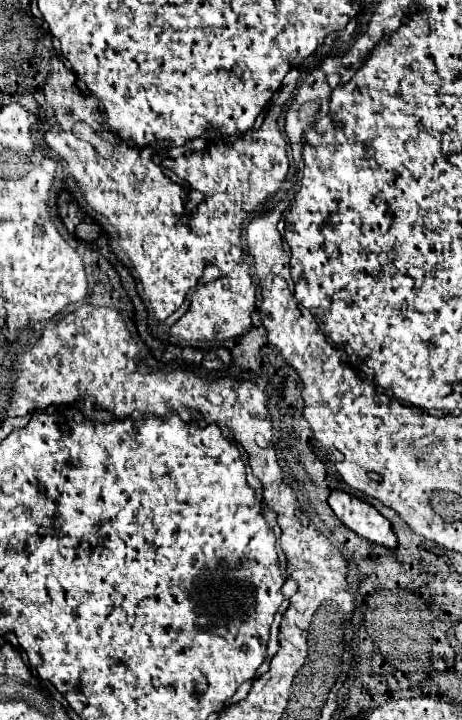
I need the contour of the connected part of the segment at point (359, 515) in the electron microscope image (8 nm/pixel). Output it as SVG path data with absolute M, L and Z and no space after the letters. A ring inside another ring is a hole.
M335 489L329 495L329 507L339 517L339 521L345 523L359 537L365 537L385 547L395 547L397 539L391 529L391 523L373 505Z

